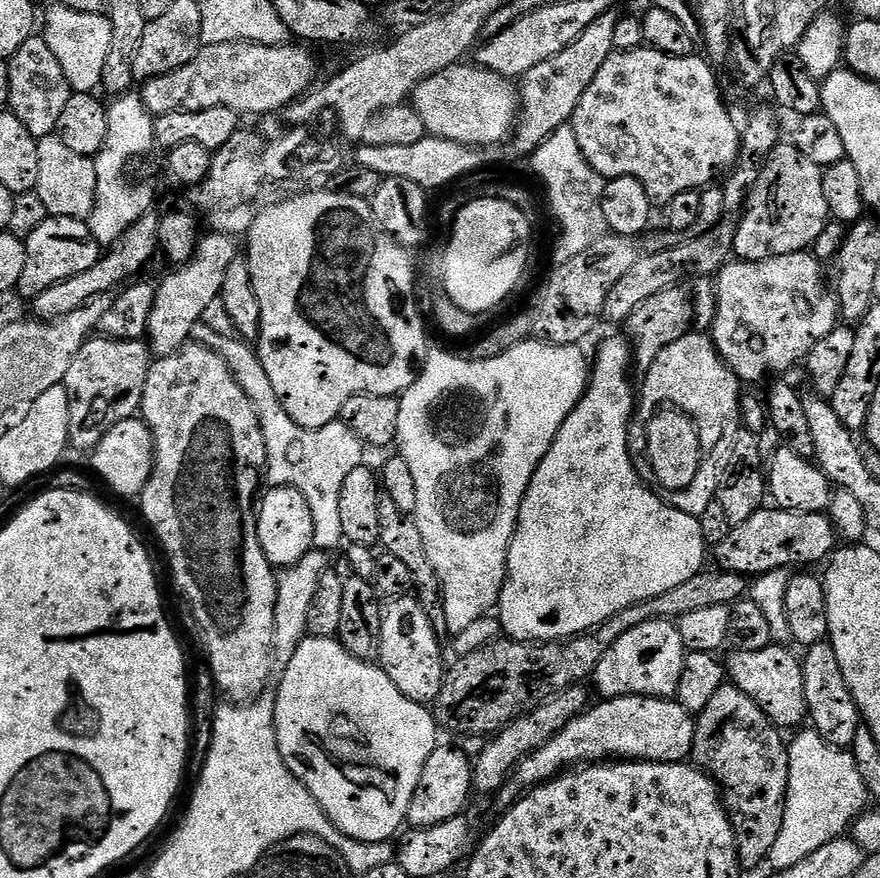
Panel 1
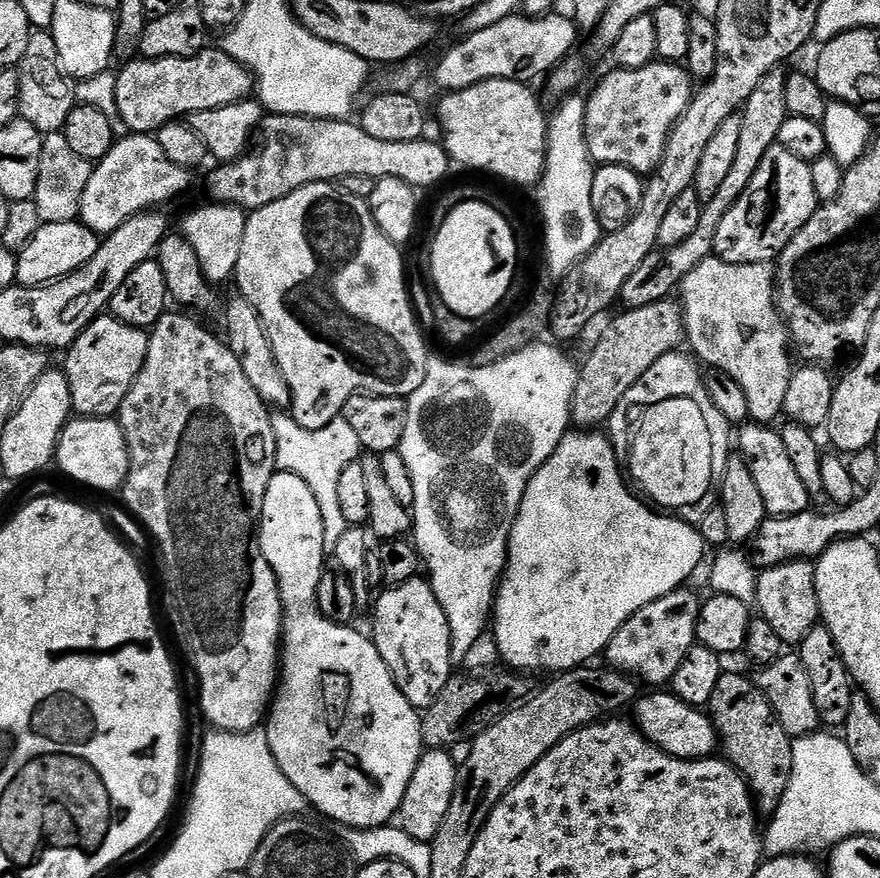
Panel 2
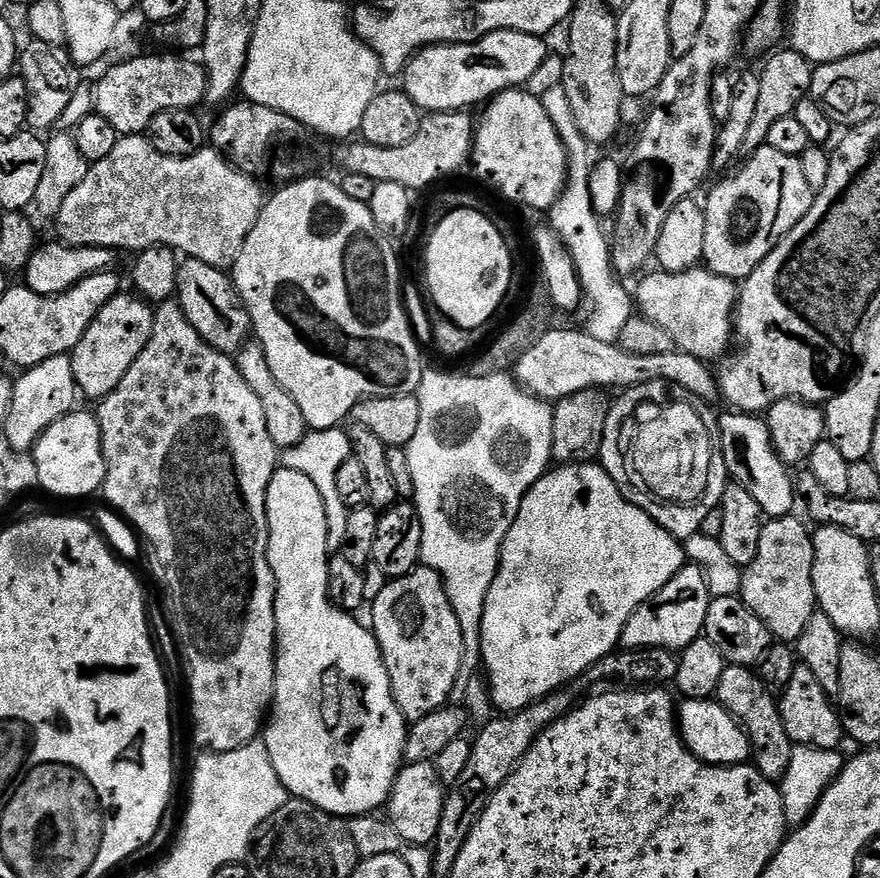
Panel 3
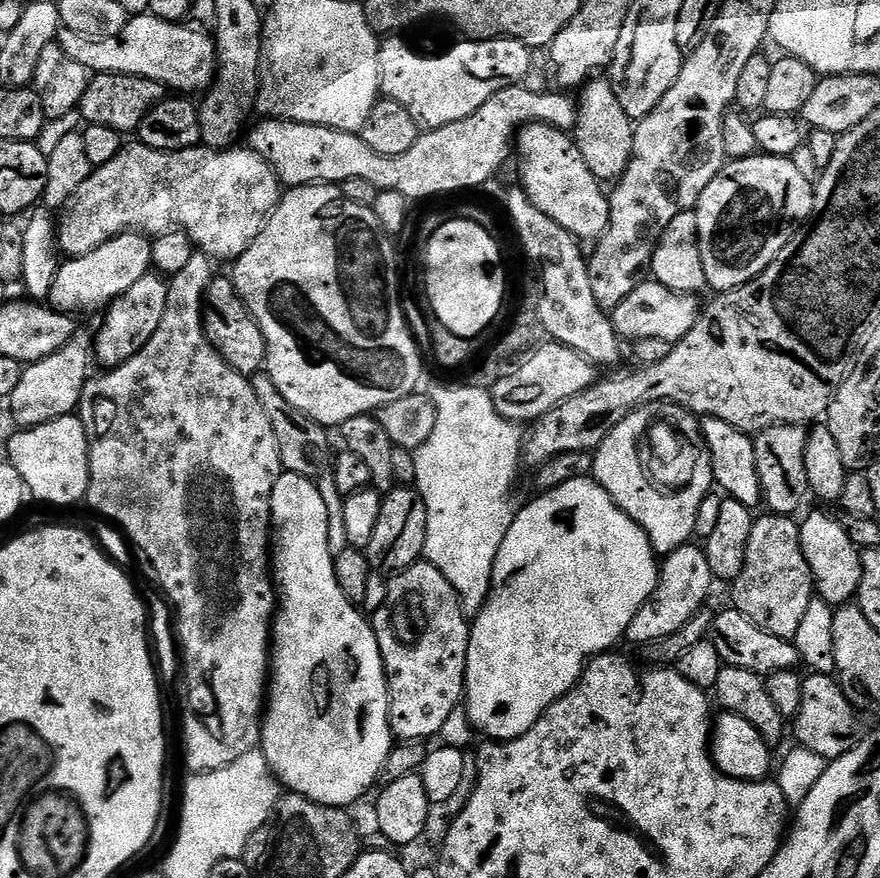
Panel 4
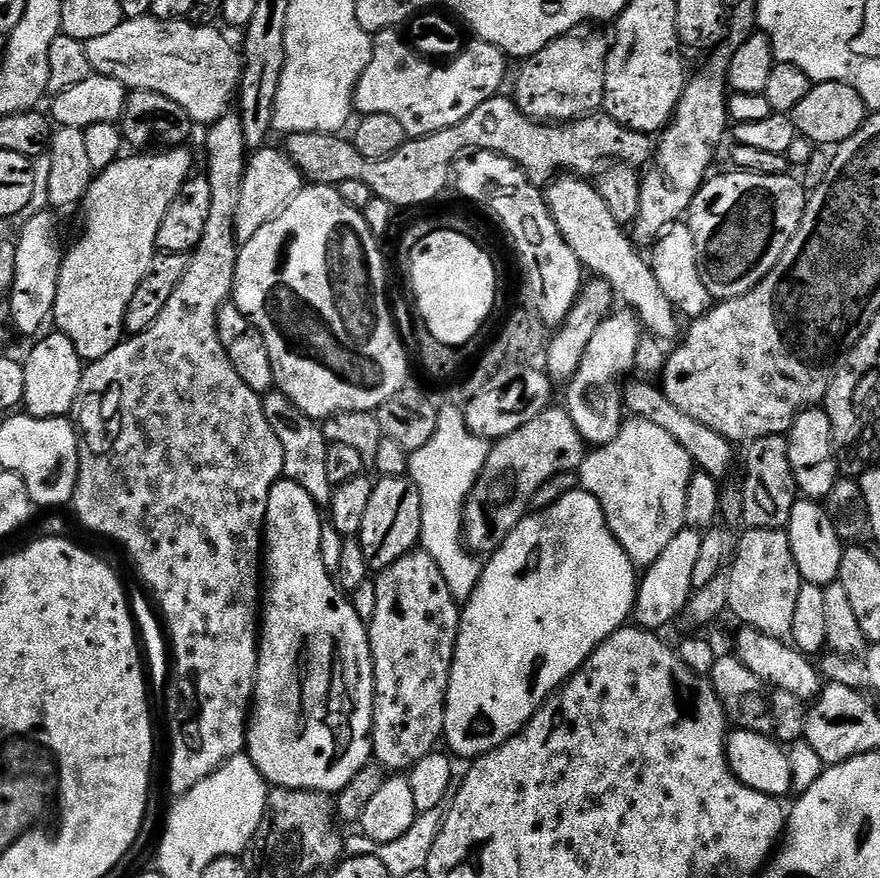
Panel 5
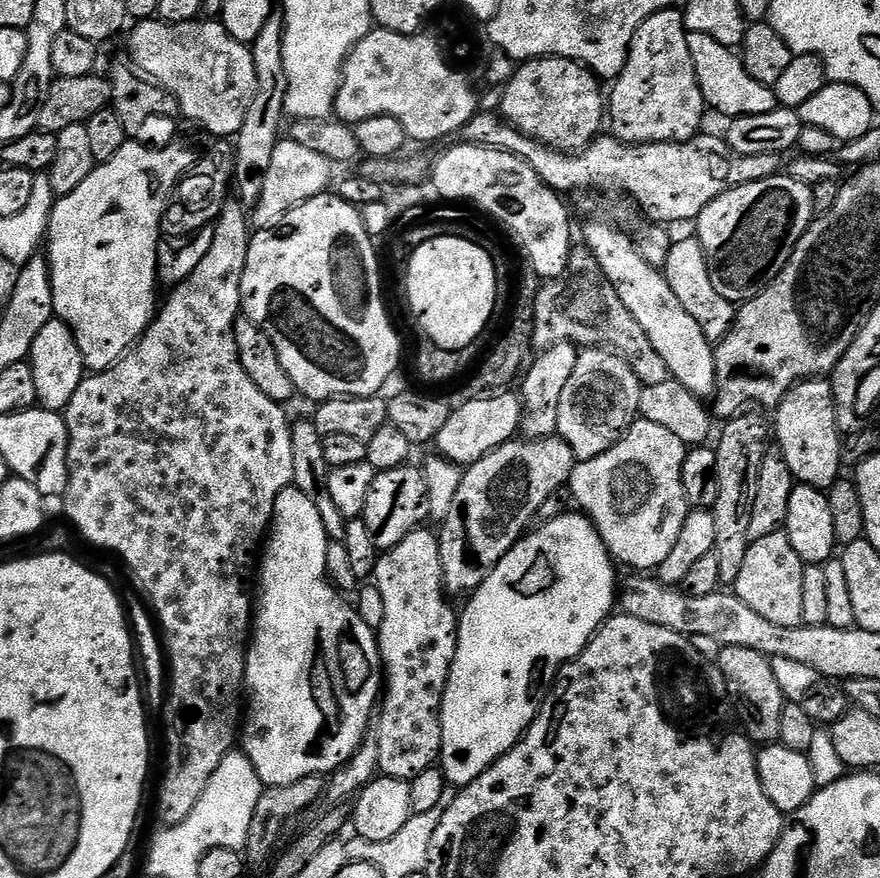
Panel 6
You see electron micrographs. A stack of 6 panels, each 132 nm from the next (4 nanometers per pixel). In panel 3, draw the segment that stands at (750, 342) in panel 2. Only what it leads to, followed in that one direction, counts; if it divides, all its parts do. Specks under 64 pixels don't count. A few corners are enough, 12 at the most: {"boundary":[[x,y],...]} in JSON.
{"boundary":[[704,266],[652,271],[639,315],[679,351],[719,361],[734,340],[737,281]]}

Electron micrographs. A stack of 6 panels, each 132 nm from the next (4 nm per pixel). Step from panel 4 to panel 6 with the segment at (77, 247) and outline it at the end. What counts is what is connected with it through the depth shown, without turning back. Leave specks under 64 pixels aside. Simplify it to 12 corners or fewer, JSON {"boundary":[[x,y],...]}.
{"boundary":[[281,139],[253,229],[329,191],[331,160]]}

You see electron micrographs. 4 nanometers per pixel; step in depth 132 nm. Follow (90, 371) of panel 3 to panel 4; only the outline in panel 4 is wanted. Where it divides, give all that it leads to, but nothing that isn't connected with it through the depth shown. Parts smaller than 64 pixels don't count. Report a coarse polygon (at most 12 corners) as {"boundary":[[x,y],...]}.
{"boundary":[[149,270],[103,309],[94,360],[130,362],[154,338],[168,280]]}

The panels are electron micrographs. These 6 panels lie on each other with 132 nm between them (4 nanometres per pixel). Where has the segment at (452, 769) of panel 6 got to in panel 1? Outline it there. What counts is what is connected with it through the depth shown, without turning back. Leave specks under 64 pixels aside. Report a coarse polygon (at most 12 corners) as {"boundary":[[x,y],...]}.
{"boundary":[[627,339],[518,514],[503,635],[581,636],[705,567],[628,449]]}

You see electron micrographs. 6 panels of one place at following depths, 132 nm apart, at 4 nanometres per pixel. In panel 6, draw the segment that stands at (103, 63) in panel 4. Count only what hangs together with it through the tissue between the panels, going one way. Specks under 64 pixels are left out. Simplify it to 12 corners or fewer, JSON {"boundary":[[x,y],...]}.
{"boundary":[[208,18],[133,23],[137,73],[212,138],[242,130],[251,47]]}

